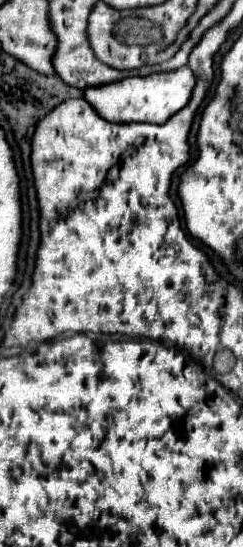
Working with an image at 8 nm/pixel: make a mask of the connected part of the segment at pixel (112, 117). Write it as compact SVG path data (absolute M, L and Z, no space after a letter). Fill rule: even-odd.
M180 67L170 73L152 73L148 77L128 77L118 83L108 83L102 87L84 89L86 101L96 107L98 115L112 123L166 123L174 113L178 113L192 95L194 73L190 67Z

